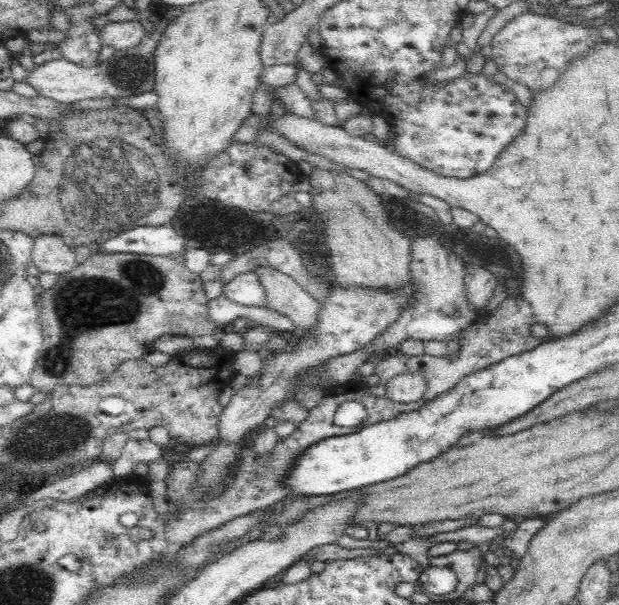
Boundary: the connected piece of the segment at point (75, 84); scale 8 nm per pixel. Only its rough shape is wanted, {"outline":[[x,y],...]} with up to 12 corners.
{"outline":[[155,29],[97,67],[64,58],[26,82],[62,104],[153,91]]}

